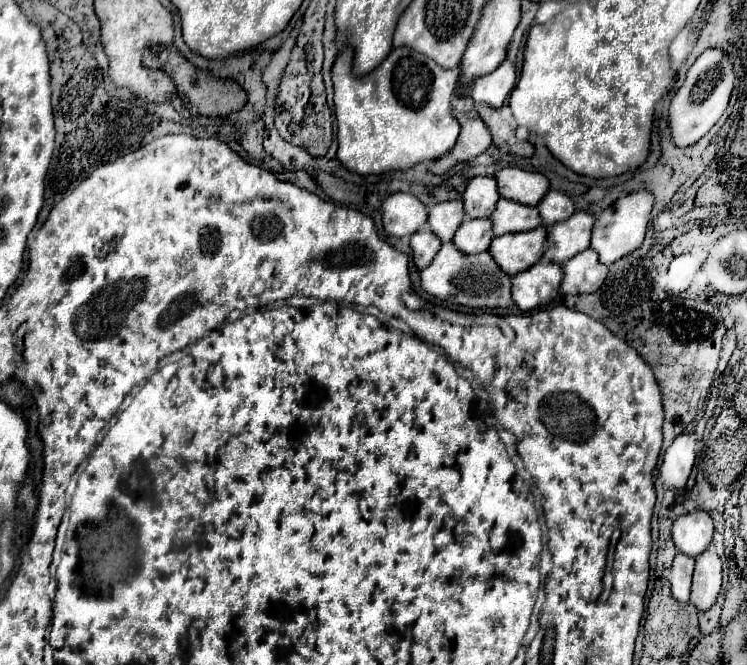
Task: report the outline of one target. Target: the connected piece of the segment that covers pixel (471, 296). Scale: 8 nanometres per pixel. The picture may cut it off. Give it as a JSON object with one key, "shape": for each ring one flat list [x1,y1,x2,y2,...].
{"shape":[[445,242,433,262,421,270,421,286,431,296,471,308,507,308,513,304,511,278,495,264,493,256,489,252,463,254,453,242]]}

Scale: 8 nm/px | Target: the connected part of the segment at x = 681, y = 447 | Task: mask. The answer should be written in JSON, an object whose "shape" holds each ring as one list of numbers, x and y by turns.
{"shape":[[679,434,673,444,669,446,669,450,665,452,663,464,659,468,659,476,665,482,665,488,671,490,679,490,685,486,693,462,697,456,697,440,691,434]]}

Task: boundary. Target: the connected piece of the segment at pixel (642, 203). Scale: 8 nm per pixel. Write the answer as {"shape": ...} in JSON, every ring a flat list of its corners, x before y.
{"shape":[[647,190,641,192,633,192,629,196,623,196,619,200,615,200,609,208,605,208,601,212,601,216,595,220,593,226,593,236,591,236,591,246,593,250,597,250,599,258,603,264,613,264,615,260,623,258,625,254,633,252,635,248,641,246,645,232,647,232,647,224,649,224,649,214,653,208,653,194]]}

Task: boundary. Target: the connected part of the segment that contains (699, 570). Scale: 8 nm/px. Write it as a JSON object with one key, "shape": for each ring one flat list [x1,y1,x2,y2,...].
{"shape":[[705,550,695,558,691,602,697,610,709,610,721,590,721,558,713,550]]}

